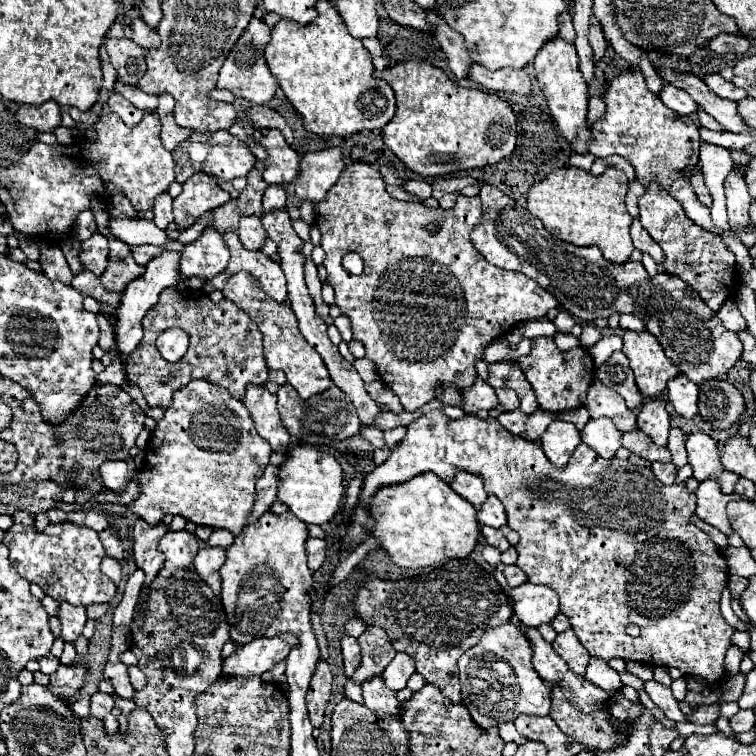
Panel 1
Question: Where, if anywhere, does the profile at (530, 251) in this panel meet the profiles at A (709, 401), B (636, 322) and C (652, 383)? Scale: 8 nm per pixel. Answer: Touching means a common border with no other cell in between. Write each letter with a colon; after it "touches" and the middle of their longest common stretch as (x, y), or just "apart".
A: touches (710, 379)
B: touches (637, 314)
C: touches (663, 349)

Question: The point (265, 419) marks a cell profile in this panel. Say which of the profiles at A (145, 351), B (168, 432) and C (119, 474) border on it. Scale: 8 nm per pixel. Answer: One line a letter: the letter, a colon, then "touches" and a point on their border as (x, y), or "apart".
A: touches (253, 384)
B: touches (255, 427)
C: apart

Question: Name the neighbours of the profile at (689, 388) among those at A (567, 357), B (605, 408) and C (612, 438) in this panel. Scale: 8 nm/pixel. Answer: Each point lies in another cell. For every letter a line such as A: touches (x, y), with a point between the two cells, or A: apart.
A: apart
B: apart
C: apart

